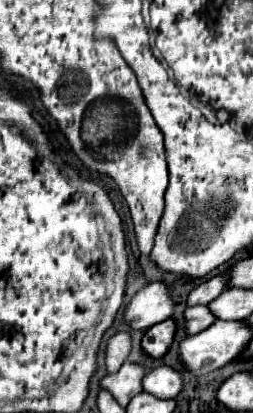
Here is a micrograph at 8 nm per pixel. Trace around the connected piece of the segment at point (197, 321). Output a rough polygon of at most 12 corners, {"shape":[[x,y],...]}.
{"shape":[[206,305],[184,311],[186,335],[194,335],[210,327],[216,319]]}

